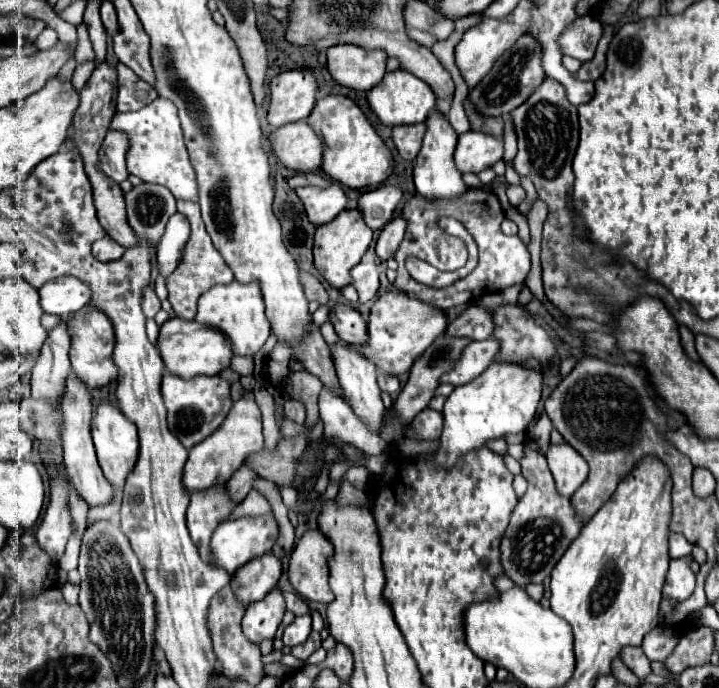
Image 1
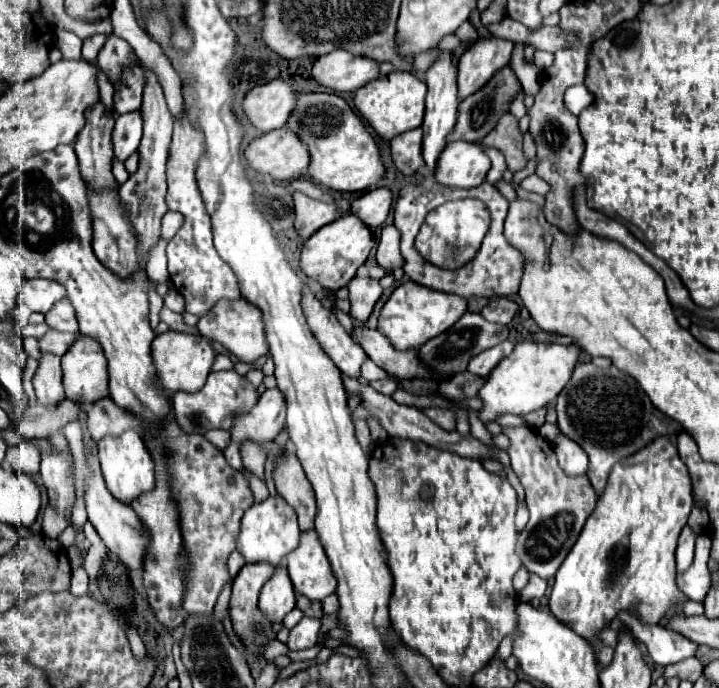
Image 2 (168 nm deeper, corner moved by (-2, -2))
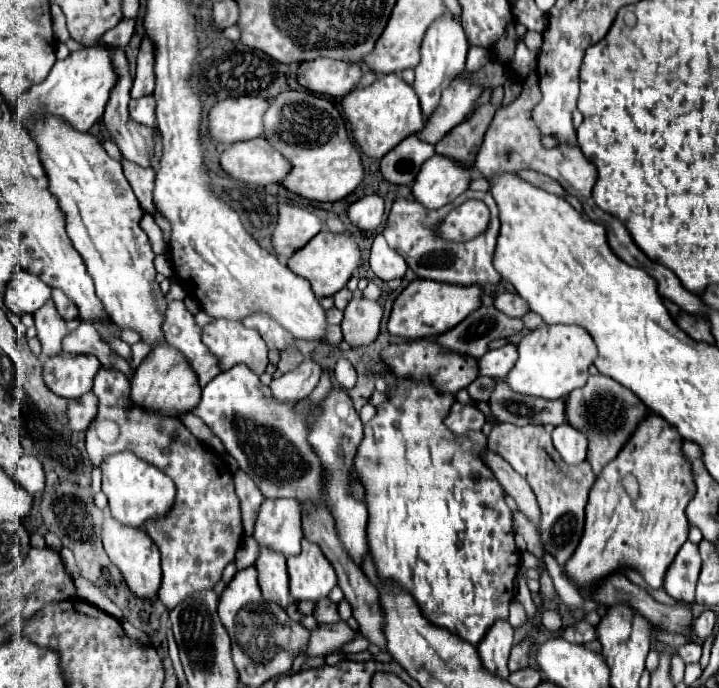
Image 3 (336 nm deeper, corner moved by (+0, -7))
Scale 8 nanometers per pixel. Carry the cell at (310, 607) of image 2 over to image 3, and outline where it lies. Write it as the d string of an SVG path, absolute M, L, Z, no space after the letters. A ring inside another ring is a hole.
M329 598L325 600L317 600L315 608L313 608L313 618L323 624L323 622L337 622L339 614L337 614L337 604L333 604Z

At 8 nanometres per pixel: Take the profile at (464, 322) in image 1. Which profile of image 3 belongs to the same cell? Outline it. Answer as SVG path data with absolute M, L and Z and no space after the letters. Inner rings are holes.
M507 292L499 294L499 296L495 298L495 304L493 304L493 306L495 306L499 312L503 312L505 316L511 316L511 318L521 318L525 312L529 312L529 308L525 306L525 302L519 300L519 296L507 294Z

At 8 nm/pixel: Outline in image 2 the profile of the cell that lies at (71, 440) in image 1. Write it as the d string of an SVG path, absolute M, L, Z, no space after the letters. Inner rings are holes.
M87 451L87 461L93 469L93 479L87 485L85 491L85 505L87 505L87 513L89 513L89 521L95 525L99 537L103 539L103 543L107 545L107 549L131 571L141 571L143 567L143 559L151 541L151 535L147 531L147 527L141 523L139 515L133 511L131 505L123 505L121 501L117 501L105 487L101 469L99 469L99 461L91 455L91 451Z

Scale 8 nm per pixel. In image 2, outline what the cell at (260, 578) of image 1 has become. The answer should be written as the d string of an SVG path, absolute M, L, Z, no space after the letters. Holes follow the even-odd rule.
M247 563L237 577L233 579L233 595L231 595L231 603L229 603L229 615L231 615L231 623L233 623L233 631L237 633L237 637L241 639L241 643L245 645L247 651L251 651L259 661L265 661L263 651L269 645L269 641L275 639L271 629L263 629L265 627L265 617L257 605L261 587L267 583L267 579L273 575L273 567L269 563Z

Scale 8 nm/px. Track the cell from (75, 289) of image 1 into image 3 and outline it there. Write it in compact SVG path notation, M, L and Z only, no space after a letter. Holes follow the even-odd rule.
M19 272L5 290L5 304L11 312L15 312L17 306L19 312L35 314L37 308L41 308L49 298L51 288L29 272Z

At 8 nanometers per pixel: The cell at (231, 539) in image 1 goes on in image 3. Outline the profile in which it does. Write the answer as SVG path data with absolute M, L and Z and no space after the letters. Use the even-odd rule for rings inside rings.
M267 498L263 500L253 538L259 548L269 548L273 552L281 552L283 556L297 556L301 552L301 504L297 500L287 498Z

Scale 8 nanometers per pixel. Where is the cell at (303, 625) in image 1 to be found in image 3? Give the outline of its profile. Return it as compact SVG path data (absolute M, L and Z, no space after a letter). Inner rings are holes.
M347 622L337 624L319 624L309 632L307 640L307 656L325 656L329 652L339 650L345 642L349 642L355 632L347 626Z

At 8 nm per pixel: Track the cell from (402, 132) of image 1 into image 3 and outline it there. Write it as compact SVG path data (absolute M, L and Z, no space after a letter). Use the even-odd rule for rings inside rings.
M411 134L381 158L381 172L385 180L393 184L411 186L421 164L425 164L425 160L433 154L435 148L429 142L421 140L417 134Z

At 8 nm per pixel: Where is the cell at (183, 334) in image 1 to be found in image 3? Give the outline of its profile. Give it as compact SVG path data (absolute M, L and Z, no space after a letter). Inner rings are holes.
M159 346L149 352L149 356L135 368L131 378L131 396L137 404L145 406L149 412L163 416L177 416L181 412L193 410L201 400L201 386L197 374L185 354L173 346Z

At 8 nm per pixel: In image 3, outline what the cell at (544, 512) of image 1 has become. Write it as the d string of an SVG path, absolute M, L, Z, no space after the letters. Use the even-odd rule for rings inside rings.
M499 424L491 430L487 448L503 456L513 466L513 470L529 482L541 510L539 542L543 546L543 552L553 556L557 564L563 566L575 552L583 534L585 506L587 506L589 490L595 482L591 466L587 462L577 466L565 464L559 452L553 448L551 436L543 430L543 426L537 424L527 424L527 426Z

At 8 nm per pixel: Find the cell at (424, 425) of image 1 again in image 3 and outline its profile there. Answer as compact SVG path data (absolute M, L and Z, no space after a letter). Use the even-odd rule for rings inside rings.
M455 402L449 410L449 414L445 416L445 426L459 436L465 436L471 430L477 432L483 428L483 424L485 424L485 416L481 410L477 410L473 406L463 406L459 402Z

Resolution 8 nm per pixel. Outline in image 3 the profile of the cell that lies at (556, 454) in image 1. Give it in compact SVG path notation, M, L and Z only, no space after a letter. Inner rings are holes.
M561 424L553 430L551 438L553 438L557 452L567 464L581 464L585 460L587 438L579 430L571 428L569 424Z

